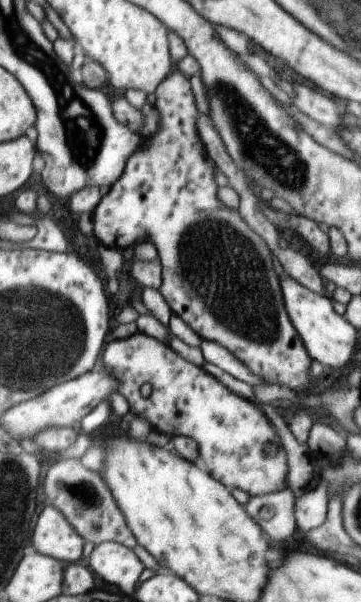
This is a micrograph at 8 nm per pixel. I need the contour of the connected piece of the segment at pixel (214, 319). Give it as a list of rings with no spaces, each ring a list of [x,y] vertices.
[[[177,70],[175,73],[170,73],[167,79],[159,85],[156,89],[156,101],[154,107],[159,113],[159,127],[155,133],[151,134],[149,139],[143,139],[141,149],[135,151],[135,156],[131,155],[131,159],[128,161],[129,173],[125,173],[125,177],[121,177],[121,183],[117,182],[113,184],[105,197],[101,198],[99,205],[94,209],[93,212],[93,233],[99,241],[99,244],[111,249],[129,249],[135,243],[141,241],[151,241],[155,245],[157,255],[163,263],[163,271],[161,273],[161,287],[159,293],[163,296],[163,299],[169,305],[172,313],[179,315],[199,337],[204,340],[212,341],[213,343],[219,343],[221,347],[225,347],[227,351],[231,351],[241,363],[251,373],[255,373],[257,377],[261,377],[263,381],[267,381],[267,385],[286,385],[291,390],[297,391],[297,387],[305,385],[301,381],[309,381],[307,385],[311,387],[311,381],[315,377],[311,376],[310,366],[312,357],[308,351],[303,351],[304,341],[300,337],[299,331],[289,321],[289,315],[285,311],[285,303],[283,303],[283,295],[281,295],[281,283],[279,283],[279,277],[275,273],[275,261],[273,261],[273,255],[267,247],[267,243],[261,239],[261,235],[257,235],[247,223],[245,219],[239,215],[239,212],[235,209],[229,209],[221,203],[221,199],[217,197],[217,181],[215,181],[215,171],[217,171],[217,165],[215,161],[207,155],[203,143],[201,143],[201,137],[199,137],[199,131],[197,131],[197,121],[200,119],[200,113],[197,113],[197,105],[195,105],[195,97],[193,97],[193,91],[191,91],[190,79],[185,77],[181,71]]]

